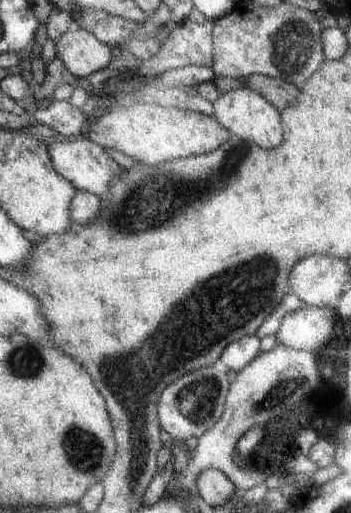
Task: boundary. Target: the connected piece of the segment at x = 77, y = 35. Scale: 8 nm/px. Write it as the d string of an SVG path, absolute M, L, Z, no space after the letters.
M82 26L70 28L56 40L56 58L76 78L86 78L104 70L112 60L112 50Z

